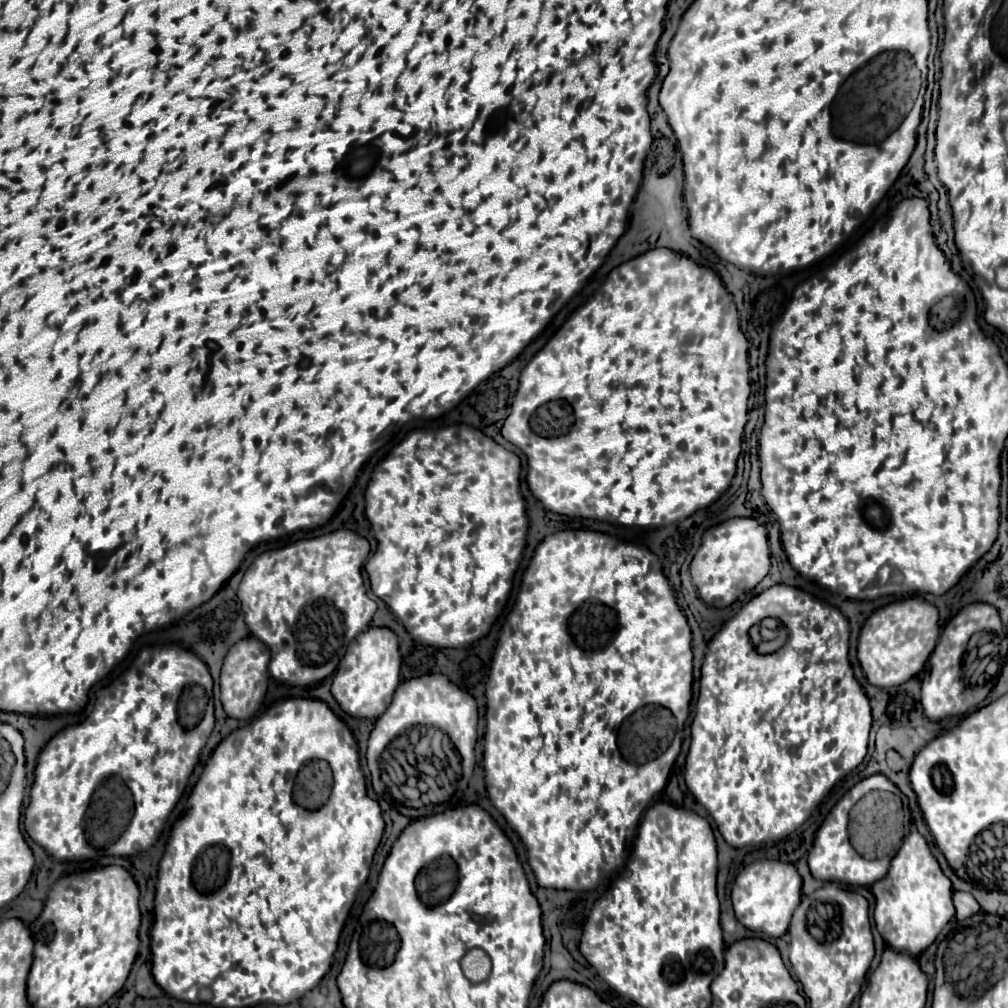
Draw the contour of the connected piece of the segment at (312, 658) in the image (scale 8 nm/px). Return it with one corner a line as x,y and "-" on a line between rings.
337,530
319,538
299,540
279,550
263,552
255,558
255,562
247,568
237,596
241,600
241,608
245,612
245,624
251,636
263,640
271,650
271,664
269,672
279,684
287,686
311,686
327,676
331,676
349,642
363,630
371,626
371,618
377,612
377,604
369,600
361,568
369,554
369,542
351,532
351,530

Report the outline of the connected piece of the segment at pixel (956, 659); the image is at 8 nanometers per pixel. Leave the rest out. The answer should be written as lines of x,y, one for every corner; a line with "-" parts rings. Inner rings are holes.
969,604
965,606
955,618
949,620
945,626
925,670
921,676
921,704
925,710
925,716
933,722
939,722
949,716
963,716
967,710
977,708
991,692
993,682
987,682
985,686
965,686
961,680
961,658
967,652
967,644
973,634
977,632
991,632
997,634
1001,644
1007,646
1007,634
1003,630
999,612
989,604

